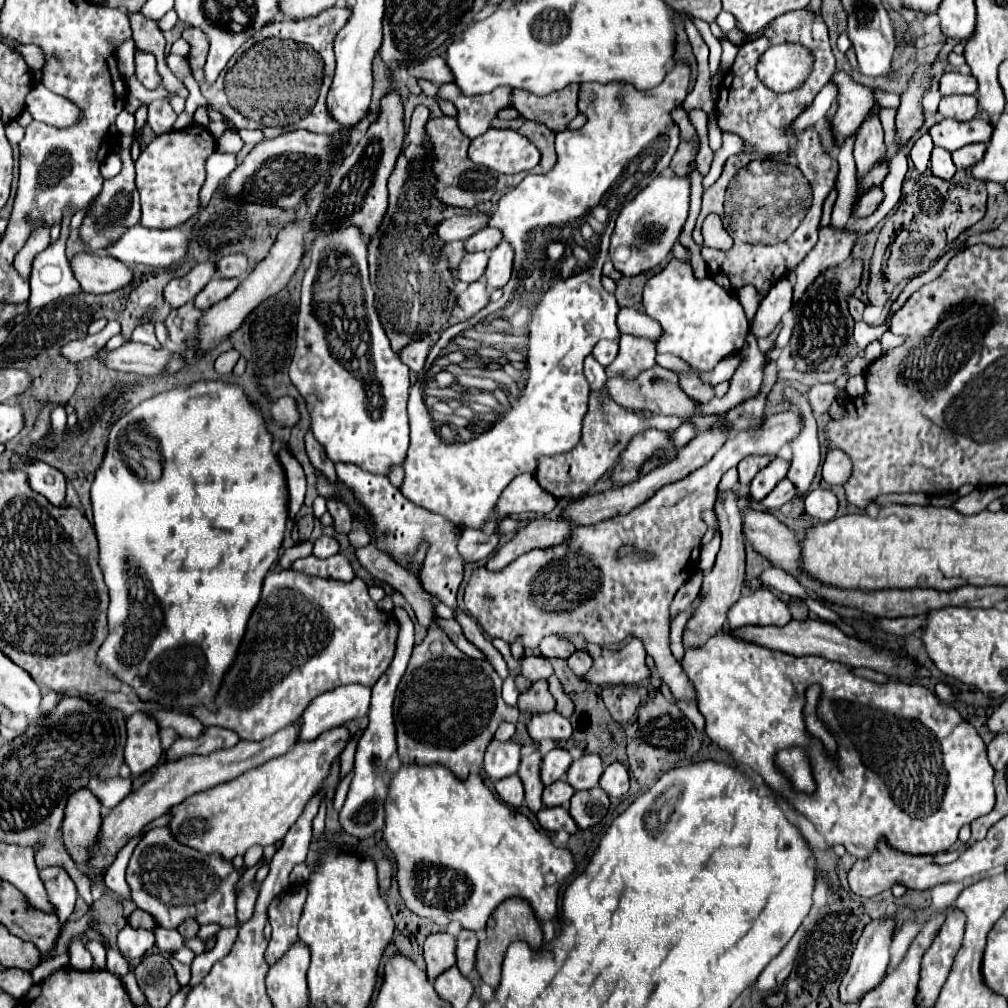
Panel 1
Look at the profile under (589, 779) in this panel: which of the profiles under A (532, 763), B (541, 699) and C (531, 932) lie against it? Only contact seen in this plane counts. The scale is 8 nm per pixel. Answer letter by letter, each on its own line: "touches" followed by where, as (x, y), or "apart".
A: apart
B: apart
C: apart

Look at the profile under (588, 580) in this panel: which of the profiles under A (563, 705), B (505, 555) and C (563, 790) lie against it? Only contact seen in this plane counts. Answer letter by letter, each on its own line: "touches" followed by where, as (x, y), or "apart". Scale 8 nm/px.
A: apart
B: touches (531, 549)
C: apart

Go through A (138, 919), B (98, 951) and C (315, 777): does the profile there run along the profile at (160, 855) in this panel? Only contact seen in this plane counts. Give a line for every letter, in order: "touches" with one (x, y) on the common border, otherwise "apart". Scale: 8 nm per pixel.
A: touches (148, 913)
B: apart
C: touches (195, 848)

